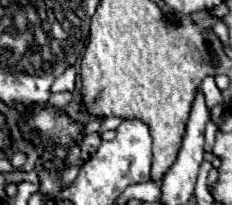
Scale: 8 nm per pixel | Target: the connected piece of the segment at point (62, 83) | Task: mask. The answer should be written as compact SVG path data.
M69 67L61 77L55 79L51 91L53 91L53 93L57 93L57 91L73 91L73 89L75 89L75 77L77 77L75 69Z

